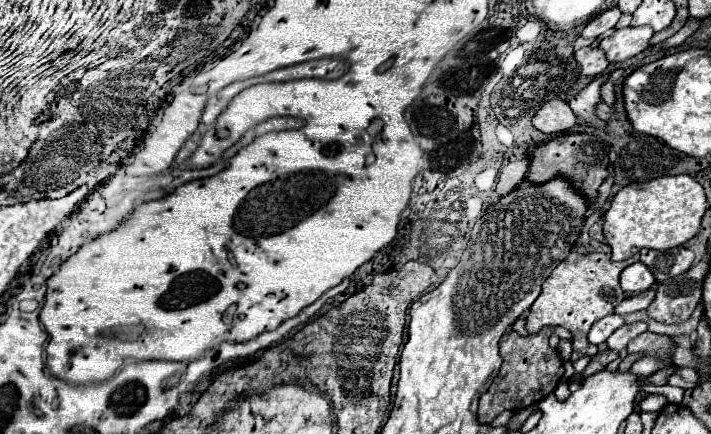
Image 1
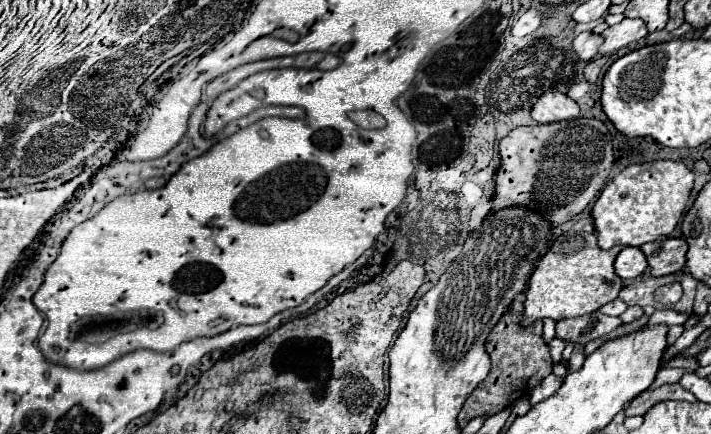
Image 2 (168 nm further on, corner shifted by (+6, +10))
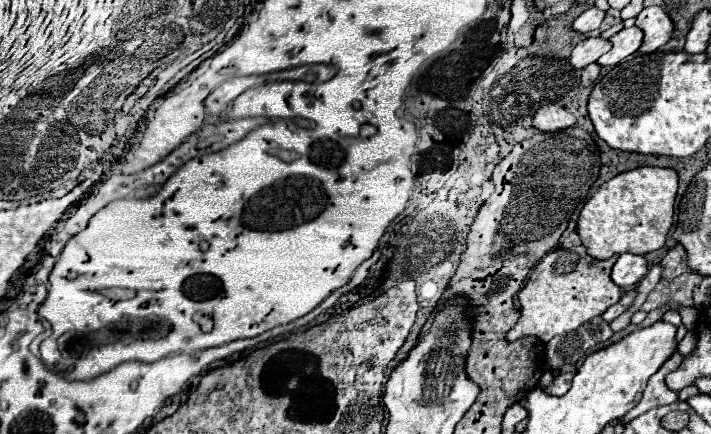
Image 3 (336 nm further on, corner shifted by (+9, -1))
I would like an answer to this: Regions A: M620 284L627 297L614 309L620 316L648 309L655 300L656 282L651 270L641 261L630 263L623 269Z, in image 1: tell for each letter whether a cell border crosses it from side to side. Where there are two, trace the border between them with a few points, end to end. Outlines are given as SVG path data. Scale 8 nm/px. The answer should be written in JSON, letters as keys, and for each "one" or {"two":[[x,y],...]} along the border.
{"A":{"two":[[654,287],[646,291],[627,295]]}}

